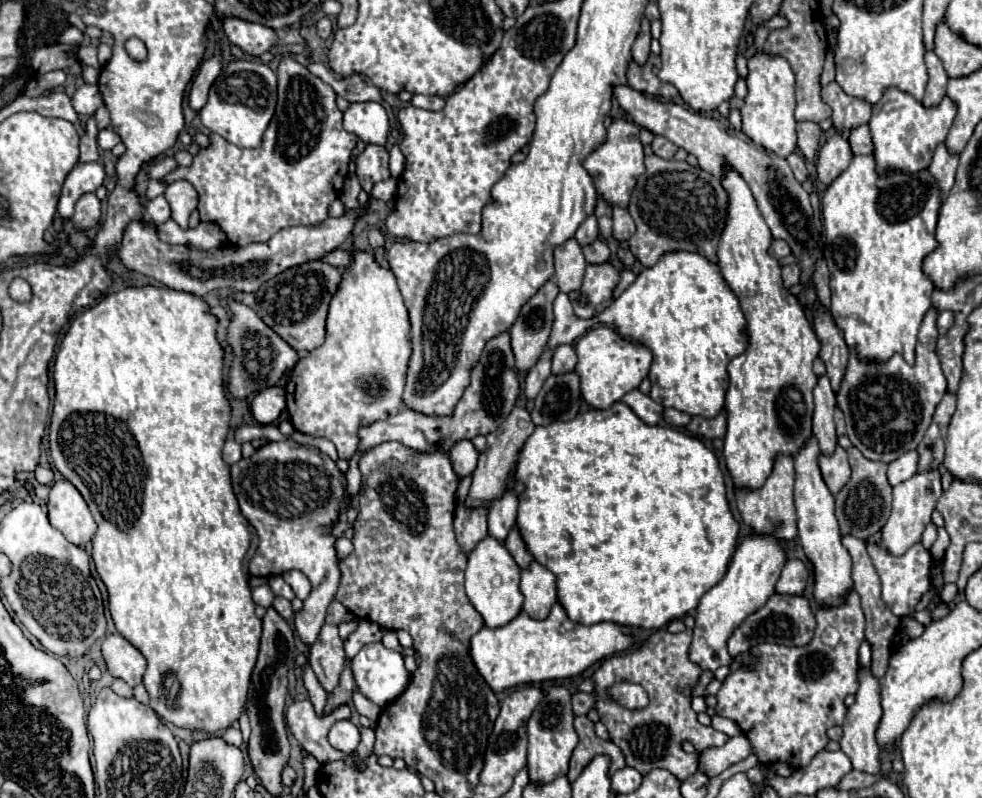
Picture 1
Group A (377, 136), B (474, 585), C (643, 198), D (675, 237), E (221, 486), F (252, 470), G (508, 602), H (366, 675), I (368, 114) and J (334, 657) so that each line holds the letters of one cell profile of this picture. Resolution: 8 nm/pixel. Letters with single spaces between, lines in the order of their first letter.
A I
B G
C D
E
F
H
J

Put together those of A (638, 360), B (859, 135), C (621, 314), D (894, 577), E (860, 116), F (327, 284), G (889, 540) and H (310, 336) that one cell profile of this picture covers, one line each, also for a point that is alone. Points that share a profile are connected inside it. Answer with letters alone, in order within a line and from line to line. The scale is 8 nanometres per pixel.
A
B
C
D
E
F H
G

